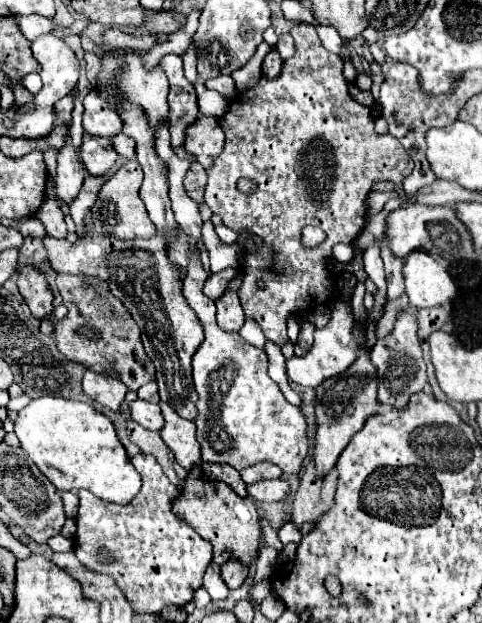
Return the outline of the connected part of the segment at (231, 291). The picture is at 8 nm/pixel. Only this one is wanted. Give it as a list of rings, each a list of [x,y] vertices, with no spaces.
[[[239,275],[230,281],[226,293],[216,299],[216,313],[218,313],[218,325],[224,329],[224,331],[240,331],[240,327],[244,325],[244,311],[240,307],[240,301],[238,301],[237,283],[239,282]]]

